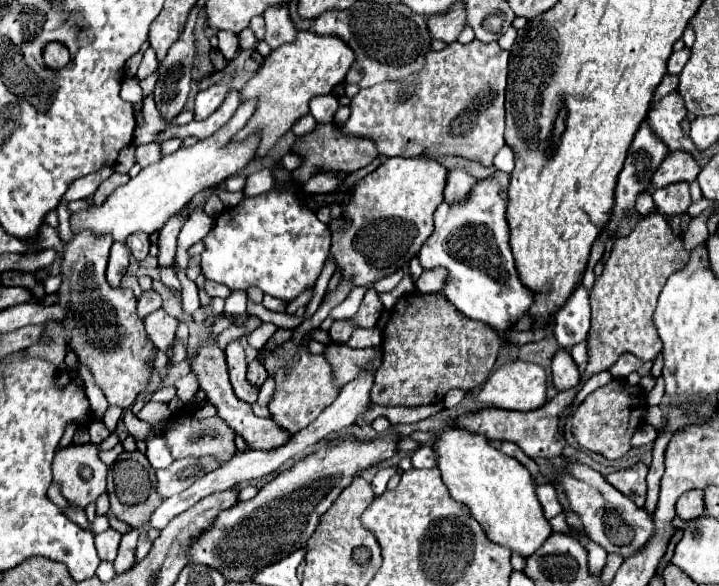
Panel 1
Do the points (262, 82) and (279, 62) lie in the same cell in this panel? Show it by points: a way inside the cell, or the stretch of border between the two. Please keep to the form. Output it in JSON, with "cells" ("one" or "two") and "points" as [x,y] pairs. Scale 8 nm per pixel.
{"cells":"one","points":[[269,71]]}

